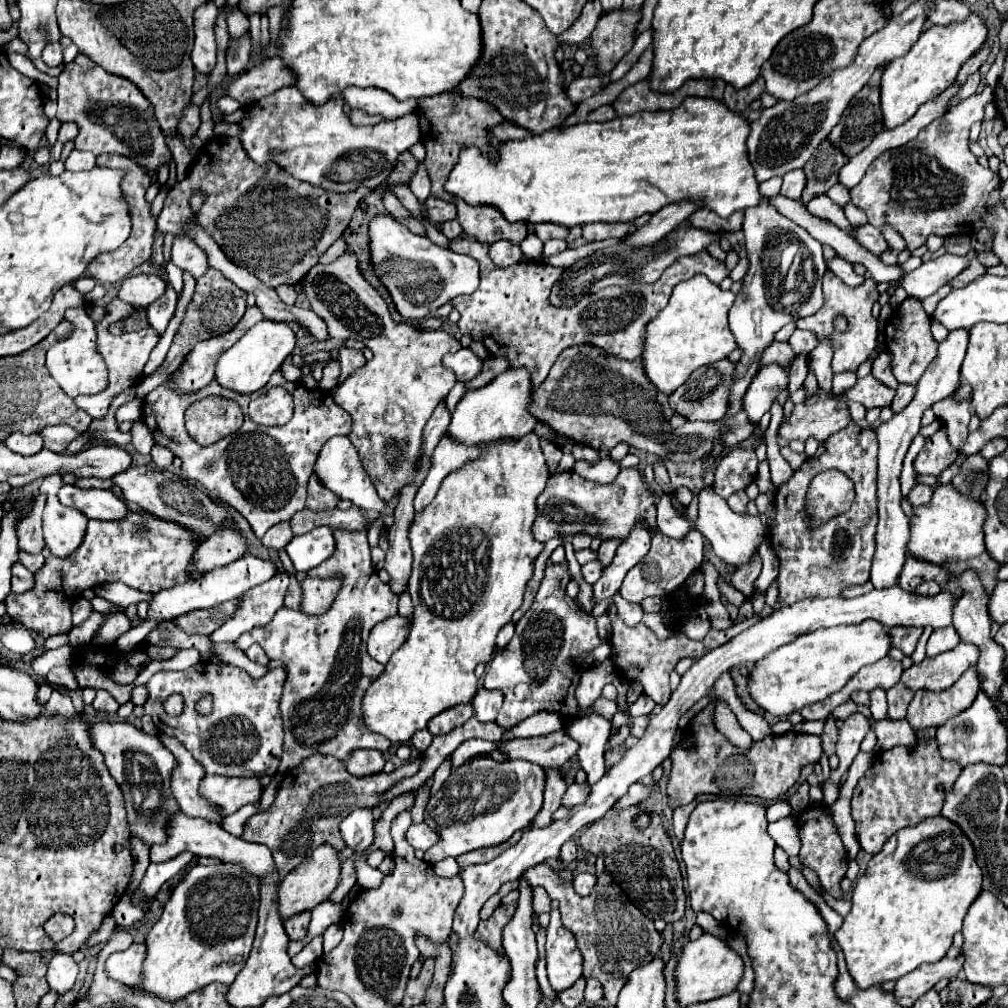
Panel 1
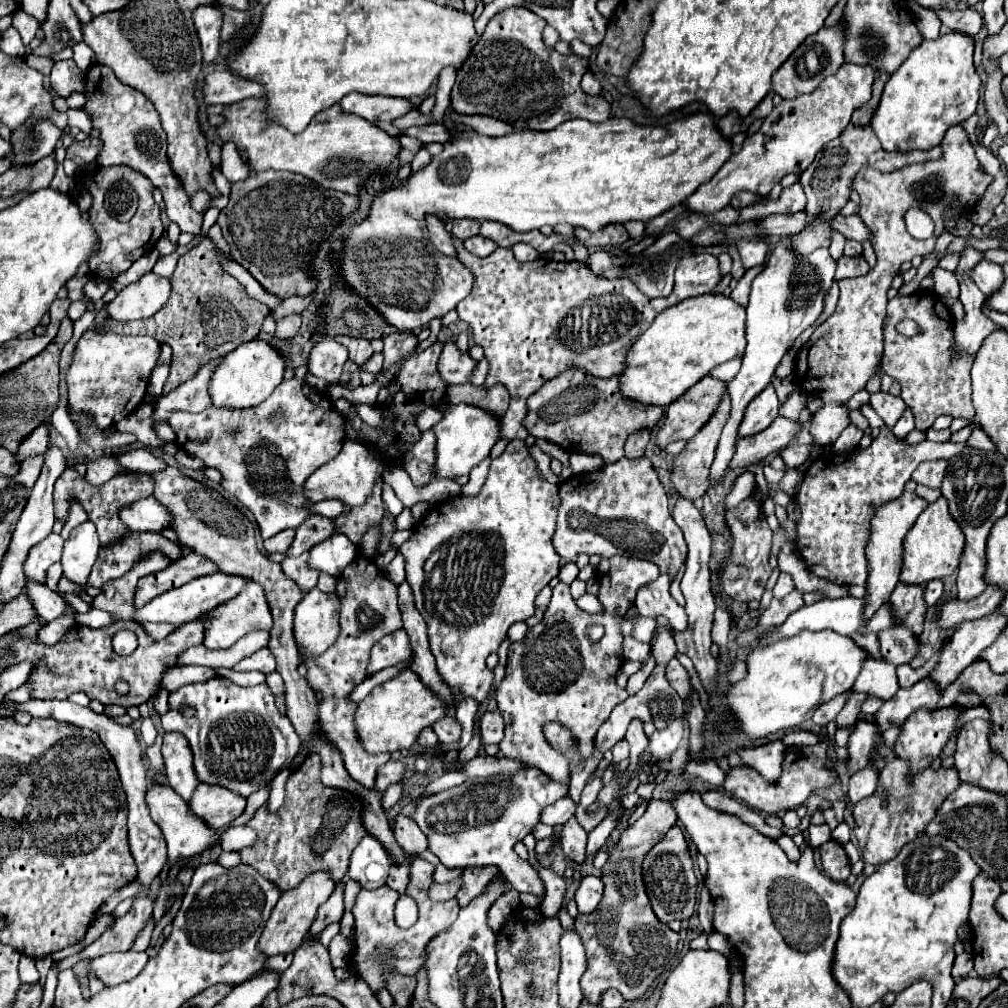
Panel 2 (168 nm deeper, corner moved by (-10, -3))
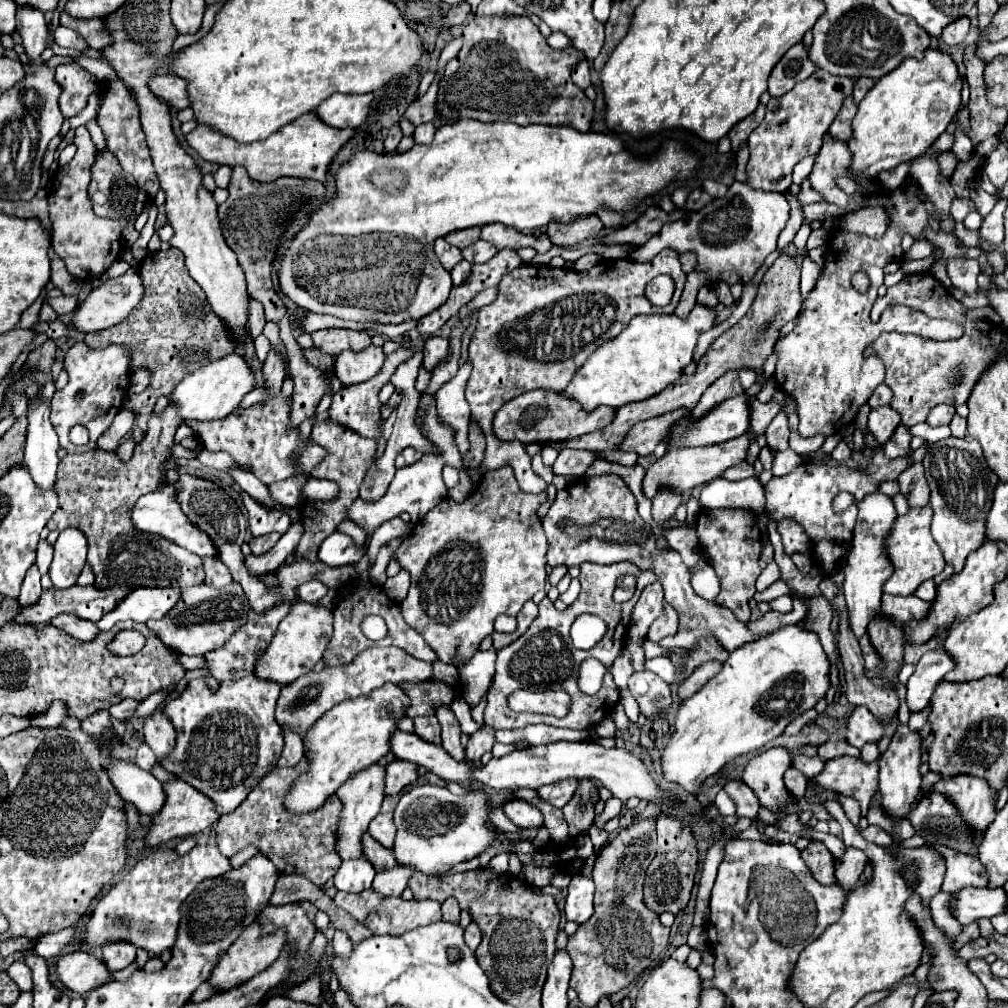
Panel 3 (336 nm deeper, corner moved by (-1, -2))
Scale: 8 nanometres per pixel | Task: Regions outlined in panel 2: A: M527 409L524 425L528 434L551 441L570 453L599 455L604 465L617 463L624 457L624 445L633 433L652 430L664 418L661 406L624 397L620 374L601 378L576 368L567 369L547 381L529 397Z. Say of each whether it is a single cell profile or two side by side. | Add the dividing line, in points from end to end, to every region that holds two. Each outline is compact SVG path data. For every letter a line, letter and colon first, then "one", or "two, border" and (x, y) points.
A: one

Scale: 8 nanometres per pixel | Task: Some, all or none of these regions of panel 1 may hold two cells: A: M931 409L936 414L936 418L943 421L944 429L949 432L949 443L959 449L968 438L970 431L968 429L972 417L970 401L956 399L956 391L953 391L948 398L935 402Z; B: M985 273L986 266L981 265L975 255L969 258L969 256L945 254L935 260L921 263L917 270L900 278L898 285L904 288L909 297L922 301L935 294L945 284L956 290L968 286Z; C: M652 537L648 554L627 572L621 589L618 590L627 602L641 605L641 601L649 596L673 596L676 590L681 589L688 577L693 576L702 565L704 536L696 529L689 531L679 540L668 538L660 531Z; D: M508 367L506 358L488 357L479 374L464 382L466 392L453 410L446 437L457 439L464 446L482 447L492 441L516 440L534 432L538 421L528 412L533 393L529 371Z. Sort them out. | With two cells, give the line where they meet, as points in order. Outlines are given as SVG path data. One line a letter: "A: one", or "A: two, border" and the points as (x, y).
A: one
B: two, border (969, 258), (969, 265), (955, 275), (948, 283)
C: one
D: two, border (508, 369), (499, 373), (487, 385), (466, 391)

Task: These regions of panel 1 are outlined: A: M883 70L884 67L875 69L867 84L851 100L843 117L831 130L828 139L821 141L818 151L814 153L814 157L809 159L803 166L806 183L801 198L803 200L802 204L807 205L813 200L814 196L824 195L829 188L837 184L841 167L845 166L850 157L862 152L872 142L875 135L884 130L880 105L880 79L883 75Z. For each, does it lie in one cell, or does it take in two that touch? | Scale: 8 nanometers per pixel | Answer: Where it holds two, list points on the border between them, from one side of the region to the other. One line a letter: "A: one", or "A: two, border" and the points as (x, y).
A: two, border (828, 138), (830, 142), (849, 157)

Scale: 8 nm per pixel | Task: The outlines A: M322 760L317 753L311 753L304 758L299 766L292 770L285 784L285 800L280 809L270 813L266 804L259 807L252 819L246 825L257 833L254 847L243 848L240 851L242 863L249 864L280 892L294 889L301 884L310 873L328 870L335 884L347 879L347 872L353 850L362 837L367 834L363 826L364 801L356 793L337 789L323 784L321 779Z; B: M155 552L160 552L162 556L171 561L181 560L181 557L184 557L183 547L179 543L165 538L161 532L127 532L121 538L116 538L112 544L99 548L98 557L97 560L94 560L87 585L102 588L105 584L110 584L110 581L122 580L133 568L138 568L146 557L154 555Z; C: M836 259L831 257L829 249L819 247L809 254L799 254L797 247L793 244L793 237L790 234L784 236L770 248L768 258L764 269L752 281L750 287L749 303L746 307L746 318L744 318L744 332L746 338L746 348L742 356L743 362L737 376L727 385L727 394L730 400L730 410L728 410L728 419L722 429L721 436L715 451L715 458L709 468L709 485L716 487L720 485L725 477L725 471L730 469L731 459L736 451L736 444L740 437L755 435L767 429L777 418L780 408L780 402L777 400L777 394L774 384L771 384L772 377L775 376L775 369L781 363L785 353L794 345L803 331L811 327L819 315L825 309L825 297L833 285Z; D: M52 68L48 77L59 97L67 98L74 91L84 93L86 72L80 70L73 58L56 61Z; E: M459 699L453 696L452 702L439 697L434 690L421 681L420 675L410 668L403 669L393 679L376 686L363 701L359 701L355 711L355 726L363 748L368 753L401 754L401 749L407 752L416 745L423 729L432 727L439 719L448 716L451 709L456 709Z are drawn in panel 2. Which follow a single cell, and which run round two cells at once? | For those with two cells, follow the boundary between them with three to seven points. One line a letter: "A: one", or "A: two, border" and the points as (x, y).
A: one
B: one
C: two, border (770, 384), (746, 405), (738, 427), (739, 437)
D: one
E: one

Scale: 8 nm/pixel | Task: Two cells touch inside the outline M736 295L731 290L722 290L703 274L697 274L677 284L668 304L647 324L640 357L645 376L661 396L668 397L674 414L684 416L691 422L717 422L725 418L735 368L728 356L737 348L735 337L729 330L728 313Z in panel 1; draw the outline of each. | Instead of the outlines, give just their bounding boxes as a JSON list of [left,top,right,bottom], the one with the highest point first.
[[640,274,737,396],[667,358,735,422]]

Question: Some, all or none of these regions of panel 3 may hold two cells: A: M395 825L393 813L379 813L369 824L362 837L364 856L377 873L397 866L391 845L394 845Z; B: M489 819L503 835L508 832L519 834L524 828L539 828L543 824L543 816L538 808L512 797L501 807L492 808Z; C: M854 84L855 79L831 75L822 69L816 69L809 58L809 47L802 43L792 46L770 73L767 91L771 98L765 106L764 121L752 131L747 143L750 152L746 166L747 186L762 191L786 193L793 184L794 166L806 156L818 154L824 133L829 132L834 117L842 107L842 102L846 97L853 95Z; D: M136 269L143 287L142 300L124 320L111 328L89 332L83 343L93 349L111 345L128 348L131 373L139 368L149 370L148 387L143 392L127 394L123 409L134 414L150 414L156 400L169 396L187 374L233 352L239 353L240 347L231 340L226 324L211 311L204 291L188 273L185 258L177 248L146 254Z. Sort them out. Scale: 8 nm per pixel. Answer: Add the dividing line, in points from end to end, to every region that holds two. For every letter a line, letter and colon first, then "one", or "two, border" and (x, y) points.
A: two, border (367, 830), (372, 838), (390, 849)
B: two, border (501, 807), (501, 810), (521, 829)
C: two, border (817, 69), (783, 95), (771, 97)
D: one

